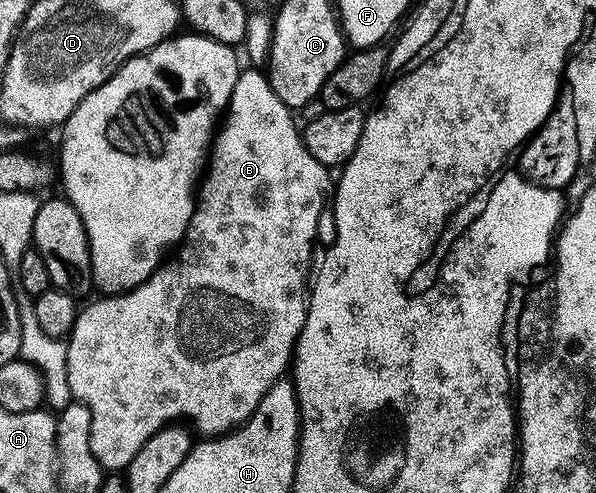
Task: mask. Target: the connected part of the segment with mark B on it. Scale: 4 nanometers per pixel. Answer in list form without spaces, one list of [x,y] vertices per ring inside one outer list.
[[[243,69],[240,70],[237,77],[237,85],[233,85],[233,93],[231,100],[227,102],[227,110],[221,119],[221,126],[218,128],[217,134],[213,140],[213,146],[209,152],[209,162],[205,167],[205,174],[202,176],[201,182],[197,187],[197,198],[195,201],[195,211],[191,214],[191,220],[187,226],[187,232],[183,234],[181,242],[178,244],[175,256],[171,260],[160,262],[155,268],[155,273],[150,275],[143,283],[138,283],[136,287],[132,287],[118,293],[107,293],[96,303],[91,303],[87,308],[80,310],[75,317],[75,324],[72,325],[69,332],[69,338],[66,340],[65,357],[67,357],[67,387],[72,391],[74,398],[78,402],[84,403],[91,414],[91,432],[89,433],[89,449],[92,451],[92,456],[100,463],[101,467],[106,469],[111,463],[120,463],[124,469],[127,469],[133,457],[137,457],[137,453],[145,445],[145,441],[149,441],[158,431],[164,427],[174,424],[176,421],[187,421],[183,419],[192,419],[195,422],[194,430],[196,432],[204,431],[203,435],[207,437],[218,437],[224,433],[230,432],[232,429],[238,428],[240,425],[247,422],[251,418],[251,414],[257,409],[257,405],[263,399],[263,394],[271,388],[273,384],[280,378],[279,375],[283,370],[288,370],[289,364],[293,359],[295,350],[295,341],[299,338],[303,323],[307,320],[307,305],[309,302],[309,275],[307,279],[307,270],[311,267],[311,246],[315,243],[315,234],[319,231],[319,218],[323,215],[323,190],[327,187],[328,168],[321,165],[321,161],[317,161],[317,157],[313,157],[309,153],[309,149],[305,149],[303,137],[300,128],[295,128],[295,119],[292,108],[286,107],[281,101],[281,97],[277,97],[277,93],[273,93],[271,82],[267,80],[266,74],[259,69]]]

